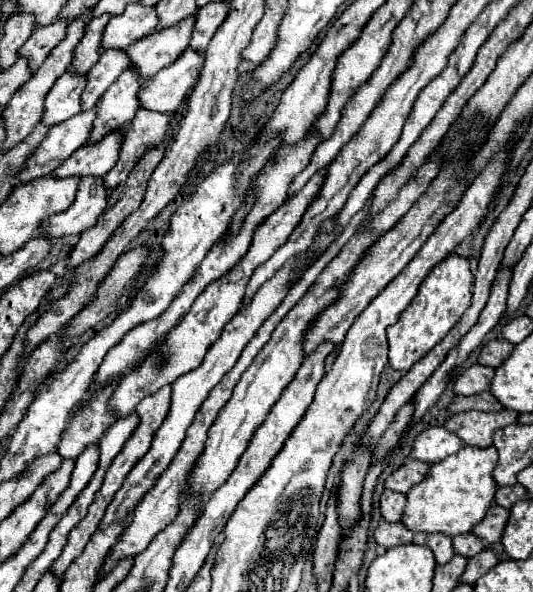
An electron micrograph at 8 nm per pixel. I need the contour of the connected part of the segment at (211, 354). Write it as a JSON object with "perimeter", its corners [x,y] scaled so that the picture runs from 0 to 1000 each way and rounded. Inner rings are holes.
{"perimeter":[[[546,436],[538,439],[538,446],[512,463],[512,470],[505,470],[493,483],[486,483],[486,490],[478,493],[478,500],[467,507],[467,514],[460,517],[460,524],[448,524],[448,530],[441,530],[441,537],[418,554],[411,574],[388,591],[385,598],[385,608],[373,622],[358,625],[351,635],[340,635],[325,645],[325,672],[321,672],[321,689],[317,689],[317,699],[310,706],[310,713],[302,716],[302,723],[295,726],[291,740],[287,740],[287,750],[280,757],[280,764],[257,780],[257,787],[242,797],[235,818],[227,821],[227,828],[216,834],[208,855],[201,858],[197,865],[197,875],[189,885],[208,885],[216,878],[227,878],[235,875],[250,858],[253,851],[268,841],[268,834],[276,834],[276,828],[283,828],[283,821],[291,818],[291,811],[298,807],[298,801],[321,784],[321,774],[336,764],[336,753],[347,740],[347,730],[351,723],[358,720],[362,713],[362,703],[366,696],[373,693],[373,686],[381,682],[381,676],[392,669],[396,655],[441,618],[448,598],[456,595],[456,588],[463,584],[463,578],[478,568],[478,561],[490,554],[490,547],[505,537],[505,530],[516,527],[516,520],[531,510],[531,503],[538,500],[542,493],[542,480],[546,480],[546,470],[553,470],[553,456],[561,456],[561,449],[568,449],[568,436]]]}

